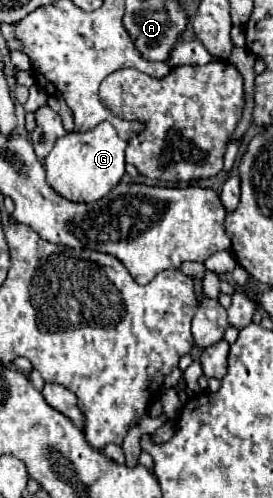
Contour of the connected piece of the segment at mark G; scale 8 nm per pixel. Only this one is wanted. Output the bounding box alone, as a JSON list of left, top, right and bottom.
[44,123,126,203]

